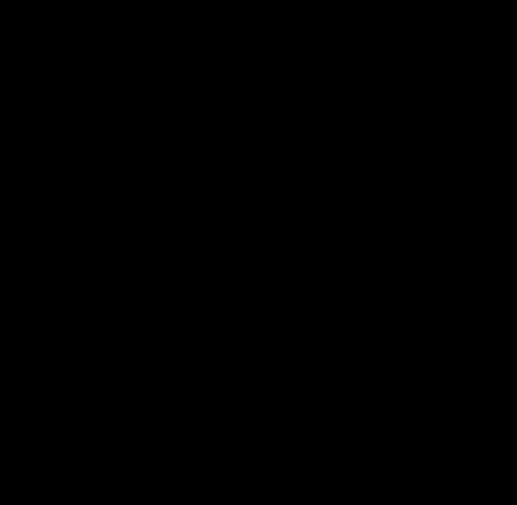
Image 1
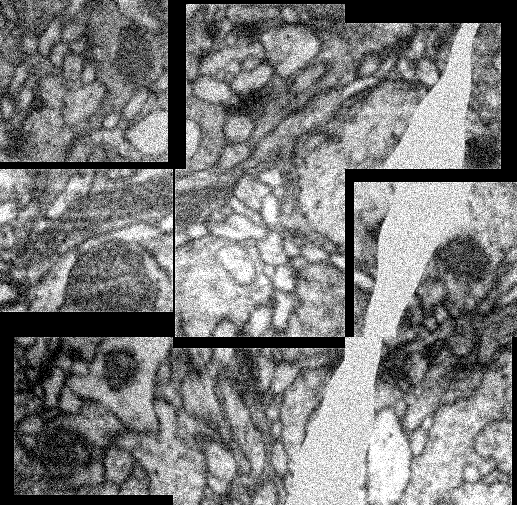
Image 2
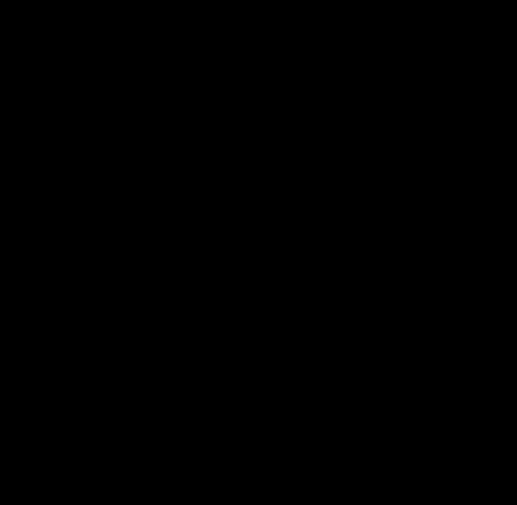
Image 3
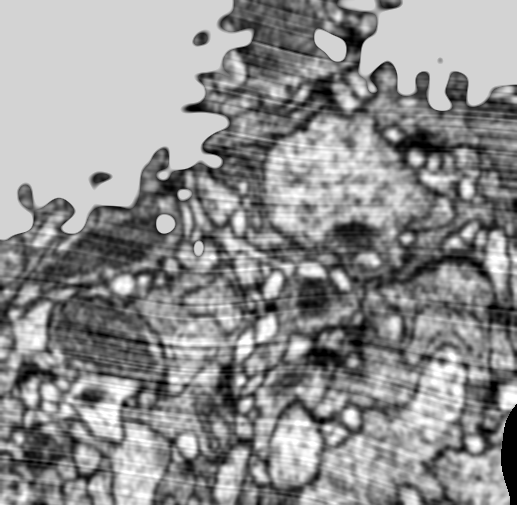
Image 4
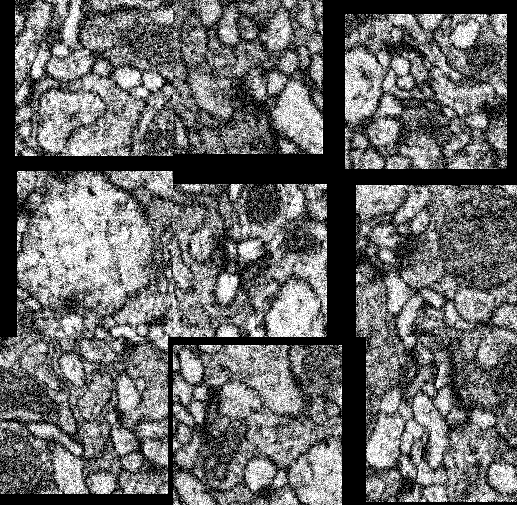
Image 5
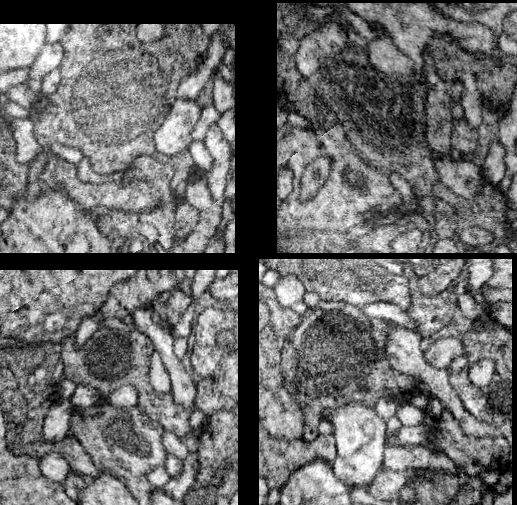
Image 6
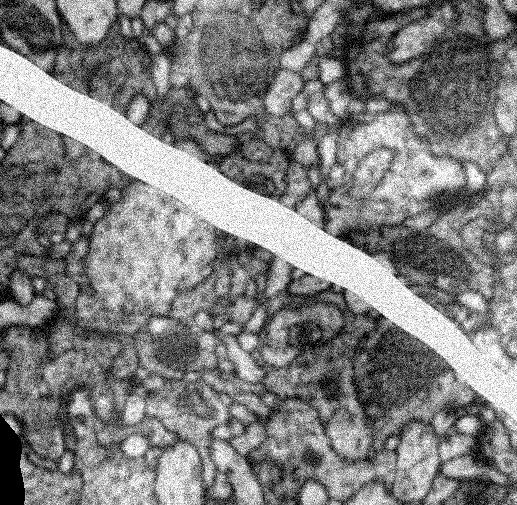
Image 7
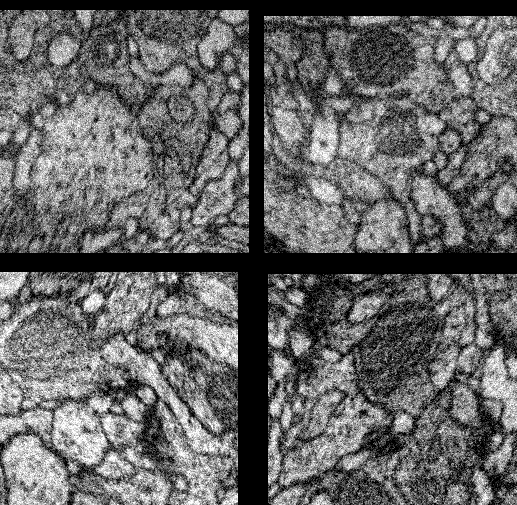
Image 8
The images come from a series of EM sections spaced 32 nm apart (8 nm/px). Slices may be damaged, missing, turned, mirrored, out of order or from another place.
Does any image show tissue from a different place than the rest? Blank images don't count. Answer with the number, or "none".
none

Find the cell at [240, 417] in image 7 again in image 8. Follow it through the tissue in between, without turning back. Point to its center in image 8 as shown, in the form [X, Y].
[450, 142]

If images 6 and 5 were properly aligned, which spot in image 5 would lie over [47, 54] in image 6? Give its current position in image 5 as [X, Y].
[413, 195]

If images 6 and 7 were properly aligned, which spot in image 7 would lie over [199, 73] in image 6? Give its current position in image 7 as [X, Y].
[300, 49]

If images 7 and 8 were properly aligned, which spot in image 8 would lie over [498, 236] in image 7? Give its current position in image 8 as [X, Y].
[424, 479]

